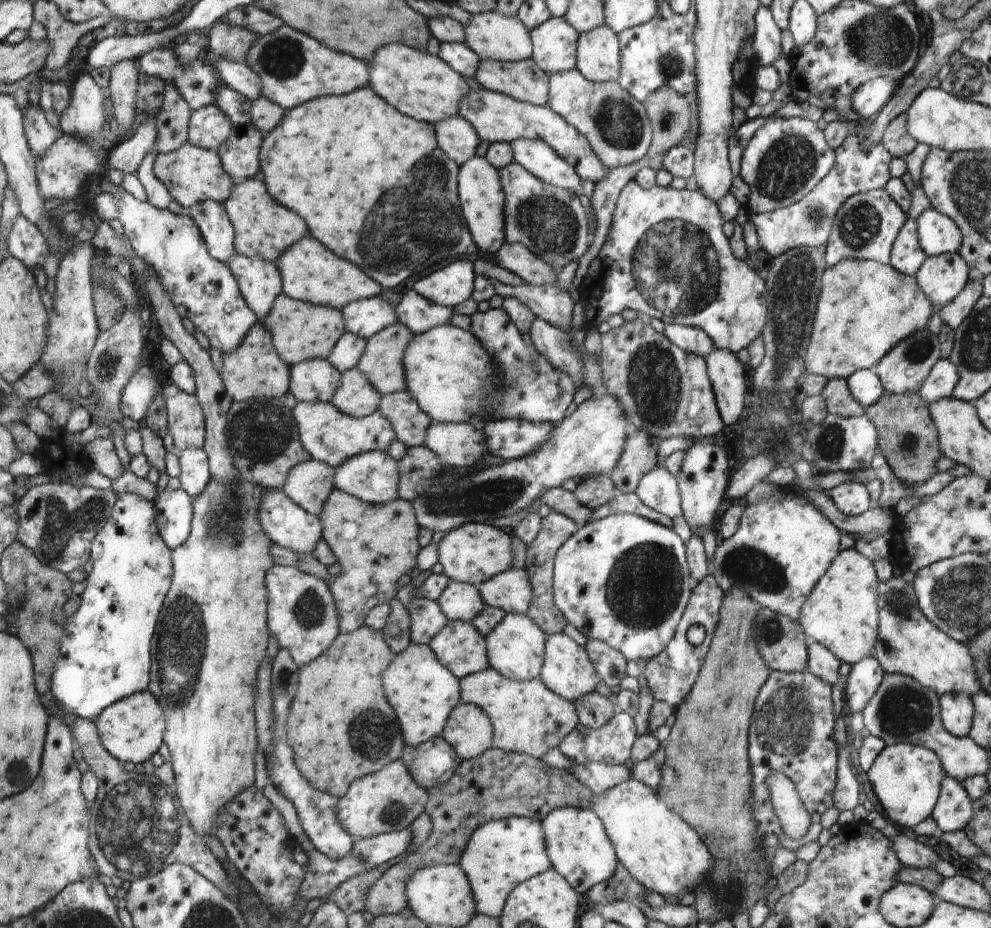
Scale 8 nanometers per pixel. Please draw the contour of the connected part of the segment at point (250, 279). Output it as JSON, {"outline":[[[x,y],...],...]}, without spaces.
{"outline":[[[238,254],[228,264],[231,265],[232,272],[237,276],[240,288],[247,298],[249,308],[255,312],[258,321],[266,319],[273,310],[276,298],[283,292],[282,273],[275,262],[265,261],[256,257],[249,257]]]}

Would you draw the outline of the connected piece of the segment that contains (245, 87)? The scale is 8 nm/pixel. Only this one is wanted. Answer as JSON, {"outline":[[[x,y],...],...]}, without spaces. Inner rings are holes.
{"outline":[[[212,53],[210,57],[220,77],[228,86],[245,94],[249,101],[255,101],[262,94],[260,77],[248,66],[248,63],[216,58]]]}

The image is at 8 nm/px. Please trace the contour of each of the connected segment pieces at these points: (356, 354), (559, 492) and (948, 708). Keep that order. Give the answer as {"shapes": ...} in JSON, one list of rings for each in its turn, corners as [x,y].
{"shapes":[[[[346,330],[334,345],[331,355],[327,359],[343,373],[358,366],[366,346],[367,341],[364,337],[356,336]]],[[[552,488],[538,504],[547,504],[552,511],[574,521],[578,528],[593,520],[593,511],[582,504],[574,493],[563,488]]],[[[946,693],[939,697],[944,728],[952,736],[968,737],[973,727],[975,708],[967,693]]]]}

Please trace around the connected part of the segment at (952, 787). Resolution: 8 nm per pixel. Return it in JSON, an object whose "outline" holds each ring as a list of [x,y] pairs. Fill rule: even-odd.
{"outline":[[[946,774],[943,778],[942,794],[939,795],[932,818],[940,834],[963,831],[974,818],[971,797],[954,777]]]}

